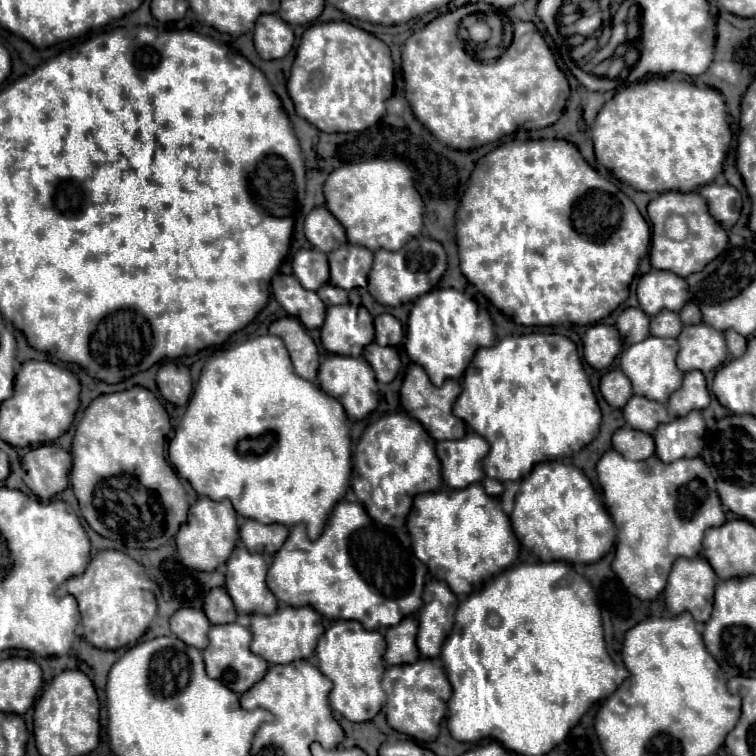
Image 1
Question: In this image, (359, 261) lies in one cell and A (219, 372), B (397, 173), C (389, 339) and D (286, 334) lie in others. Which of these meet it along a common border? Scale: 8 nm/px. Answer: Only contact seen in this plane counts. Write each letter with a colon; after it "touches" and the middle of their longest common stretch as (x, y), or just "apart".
A: apart
B: touches (362, 246)
C: apart
D: apart

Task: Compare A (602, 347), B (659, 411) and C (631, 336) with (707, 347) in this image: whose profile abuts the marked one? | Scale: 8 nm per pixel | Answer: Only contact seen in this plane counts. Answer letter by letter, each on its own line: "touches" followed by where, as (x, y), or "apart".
A: apart
B: apart
C: apart

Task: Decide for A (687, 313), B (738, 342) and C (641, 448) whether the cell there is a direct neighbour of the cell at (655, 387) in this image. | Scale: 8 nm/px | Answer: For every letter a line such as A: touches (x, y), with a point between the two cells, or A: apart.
A: apart
B: apart
C: apart

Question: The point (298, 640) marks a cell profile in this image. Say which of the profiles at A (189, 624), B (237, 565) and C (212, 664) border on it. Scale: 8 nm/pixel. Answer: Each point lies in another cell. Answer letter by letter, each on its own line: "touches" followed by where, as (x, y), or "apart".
A: apart
B: touches (264, 613)
C: touches (251, 648)

